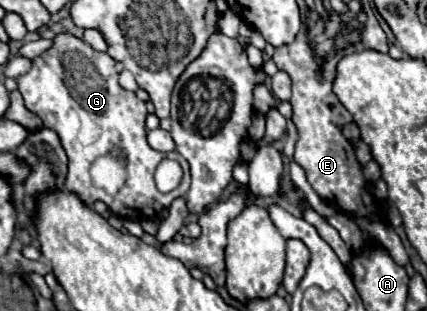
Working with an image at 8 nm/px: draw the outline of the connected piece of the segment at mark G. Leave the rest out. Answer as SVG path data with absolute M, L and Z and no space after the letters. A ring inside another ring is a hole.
M58 33L52 39L52 47L40 57L32 59L30 71L20 75L16 83L24 97L26 109L36 113L44 127L56 131L62 141L70 161L66 191L80 197L80 201L86 205L104 201L110 211L122 219L128 217L132 221L144 221L156 217L162 209L170 207L174 199L186 195L190 187L190 169L182 155L160 153L146 143L146 103L140 101L132 91L126 91L118 85L118 71L114 69L114 63L116 61L108 53L94 51L82 39L70 33ZM108 155L124 163L126 169L126 185L118 191L118 195L106 195L104 189L94 187L88 173L96 157ZM162 159L178 161L184 171L182 183L170 191L170 195L162 195L154 185L154 171Z

